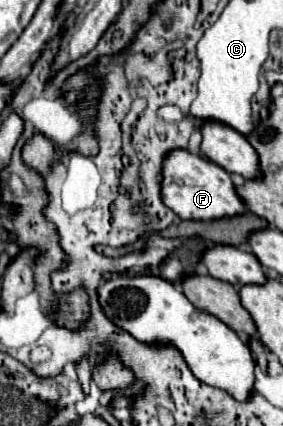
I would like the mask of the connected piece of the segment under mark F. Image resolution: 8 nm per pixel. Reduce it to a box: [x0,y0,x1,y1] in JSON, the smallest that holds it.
[160,148,244,220]

